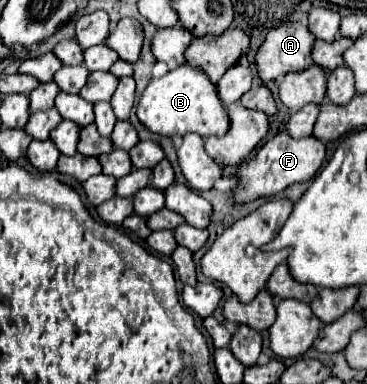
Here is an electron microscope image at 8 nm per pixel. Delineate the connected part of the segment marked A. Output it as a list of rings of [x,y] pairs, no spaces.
[[[301,21],[285,23],[271,29],[255,57],[259,77],[267,83],[285,73],[307,69],[313,63],[313,43],[315,35]]]

